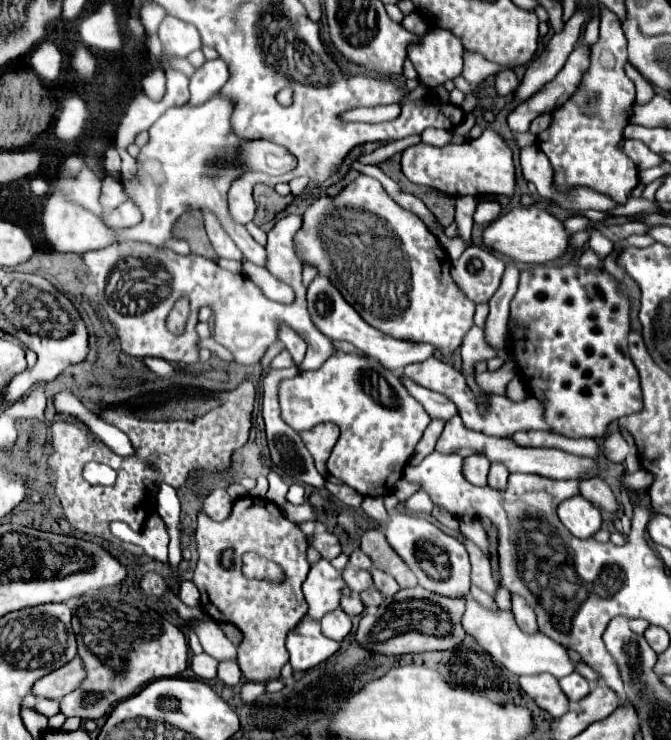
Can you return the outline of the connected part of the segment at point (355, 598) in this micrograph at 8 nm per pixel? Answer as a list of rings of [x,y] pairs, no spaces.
[[[358,594],[344,596],[340,606],[342,606],[342,610],[344,610],[346,614],[350,614],[350,616],[358,616],[358,614],[362,614],[362,610],[364,610],[364,604],[362,604],[362,600],[360,600]]]

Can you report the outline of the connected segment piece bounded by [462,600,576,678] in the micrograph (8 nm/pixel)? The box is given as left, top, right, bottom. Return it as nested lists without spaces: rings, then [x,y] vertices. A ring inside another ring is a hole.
[[[468,600],[466,612],[462,618],[462,626],[466,634],[474,636],[478,644],[494,658],[494,662],[506,666],[512,674],[522,676],[522,674],[542,674],[548,672],[556,678],[564,678],[576,670],[574,660],[568,656],[568,650],[554,640],[550,640],[546,634],[536,632],[532,636],[524,634],[518,626],[516,620],[512,618],[512,612],[502,612],[502,610],[488,610],[480,606],[476,600]]]

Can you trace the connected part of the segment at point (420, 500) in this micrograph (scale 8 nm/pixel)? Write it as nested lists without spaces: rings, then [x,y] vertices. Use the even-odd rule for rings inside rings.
[[[420,490],[420,492],[416,492],[414,496],[410,496],[408,498],[408,502],[404,502],[404,506],[410,510],[410,512],[414,512],[414,514],[430,514],[432,512],[432,500],[430,500],[430,496],[424,492],[424,490]]]

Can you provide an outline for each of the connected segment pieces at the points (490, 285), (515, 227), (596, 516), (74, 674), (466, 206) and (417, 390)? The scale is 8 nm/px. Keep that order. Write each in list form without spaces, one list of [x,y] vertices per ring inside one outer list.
[[[470,244],[464,254],[452,262],[454,282],[476,304],[488,302],[494,296],[502,274],[504,262],[476,244]]]
[[[518,206],[504,212],[498,220],[484,228],[484,242],[504,256],[524,264],[546,264],[570,250],[570,234],[566,232],[564,224],[538,206]]]
[[[574,496],[564,500],[558,506],[560,522],[576,536],[576,538],[590,538],[602,526],[602,512],[598,506],[588,502],[582,496]]]
[[[76,656],[66,666],[40,678],[34,684],[32,694],[42,696],[42,698],[50,698],[50,700],[60,700],[66,694],[70,694],[72,690],[76,690],[76,686],[80,686],[82,680],[84,680],[84,662],[80,662],[80,658]]]
[[[460,196],[456,200],[456,224],[458,224],[458,236],[468,240],[472,232],[472,214],[478,206],[478,198],[474,196]]]
[[[400,376],[402,384],[406,386],[406,390],[424,406],[424,410],[430,414],[430,418],[448,422],[454,414],[456,414],[456,406],[452,402],[448,402],[448,398],[444,398],[442,394],[436,394],[432,390],[424,390],[422,386],[416,386],[416,382],[408,380],[408,376]]]

